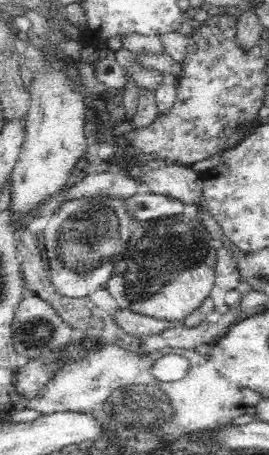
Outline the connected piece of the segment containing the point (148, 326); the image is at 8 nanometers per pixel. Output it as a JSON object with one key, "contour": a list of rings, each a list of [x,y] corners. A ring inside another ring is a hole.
{"contour":[[[116,310],[117,324],[132,336],[155,336],[168,328],[182,327],[185,325],[182,319],[160,319],[150,318],[149,316],[130,312],[130,310]]]}

